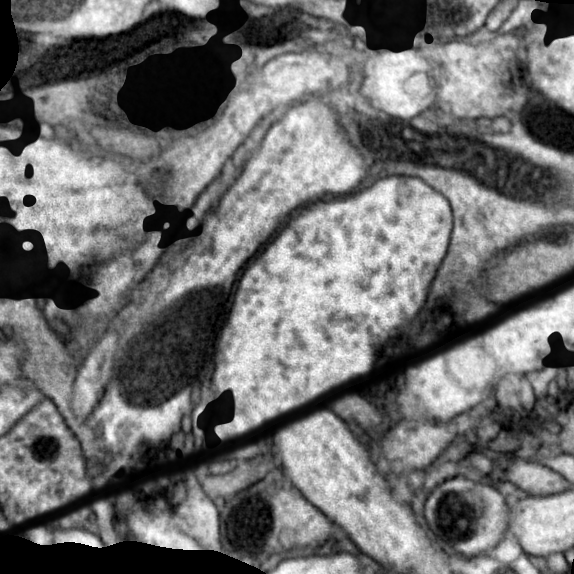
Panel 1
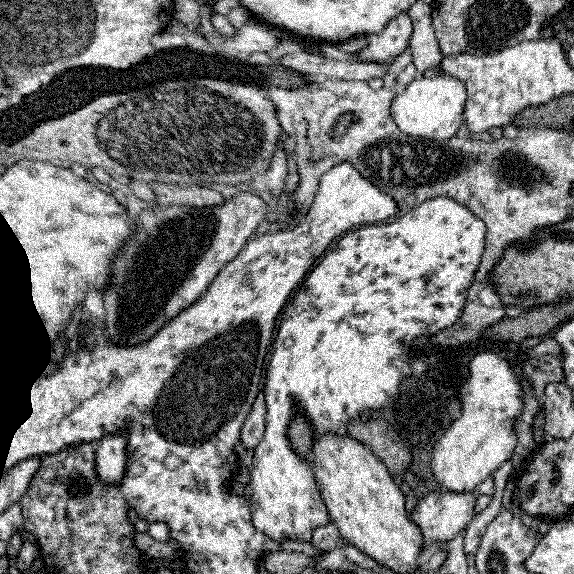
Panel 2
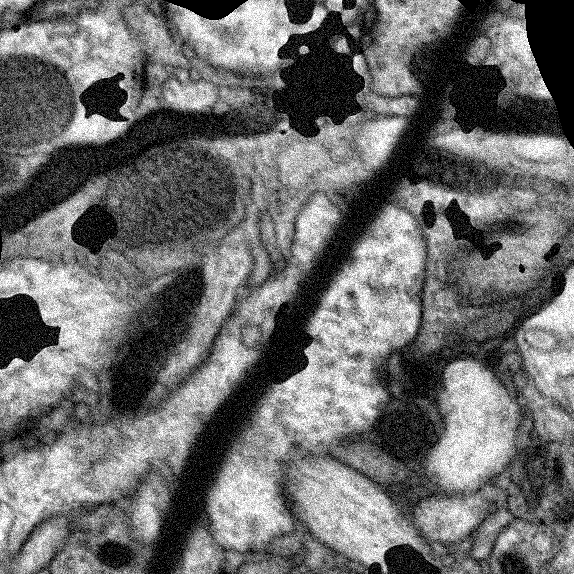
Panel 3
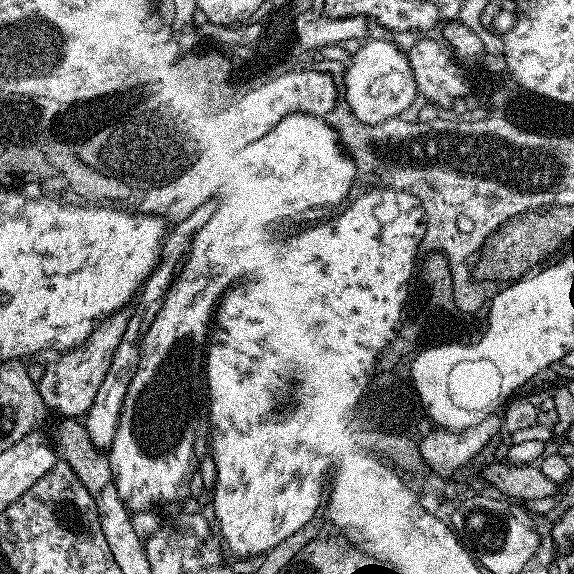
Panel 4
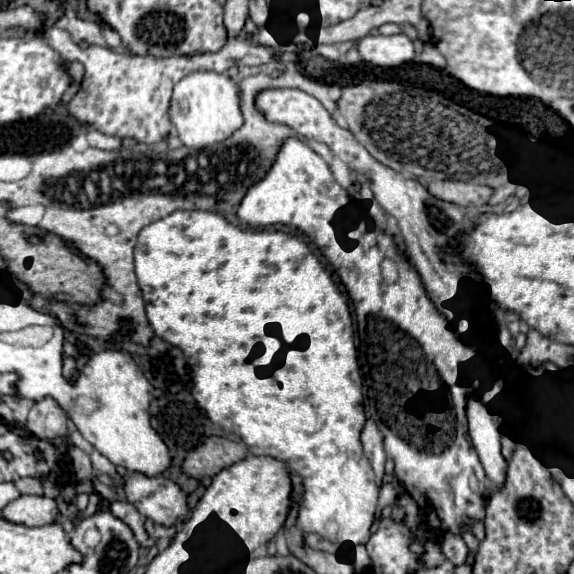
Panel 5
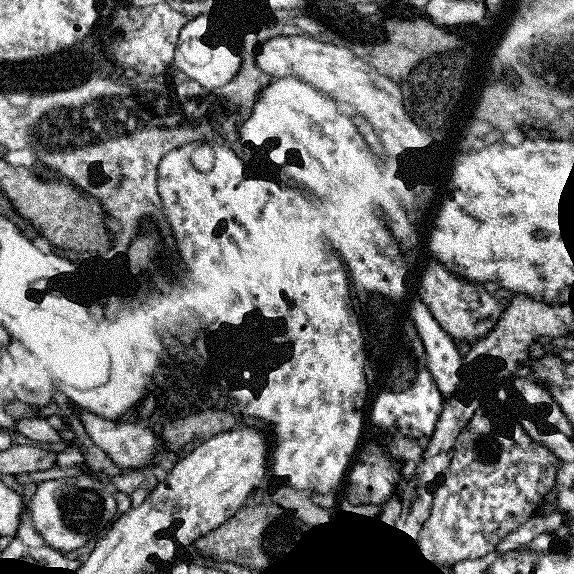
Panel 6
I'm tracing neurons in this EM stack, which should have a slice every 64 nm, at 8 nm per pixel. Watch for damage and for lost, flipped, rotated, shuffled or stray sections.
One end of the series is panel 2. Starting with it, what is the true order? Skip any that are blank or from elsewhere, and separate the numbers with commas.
2, 3, 5, 1, 6, 4

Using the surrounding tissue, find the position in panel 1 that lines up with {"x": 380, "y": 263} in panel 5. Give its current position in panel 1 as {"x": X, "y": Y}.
{"x": 214, "y": 237}

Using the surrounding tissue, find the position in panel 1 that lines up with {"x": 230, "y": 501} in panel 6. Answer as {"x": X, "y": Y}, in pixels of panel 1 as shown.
{"x": 308, "y": 482}

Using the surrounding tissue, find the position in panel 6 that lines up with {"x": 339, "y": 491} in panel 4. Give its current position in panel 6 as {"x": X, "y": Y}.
{"x": 249, "y": 461}

